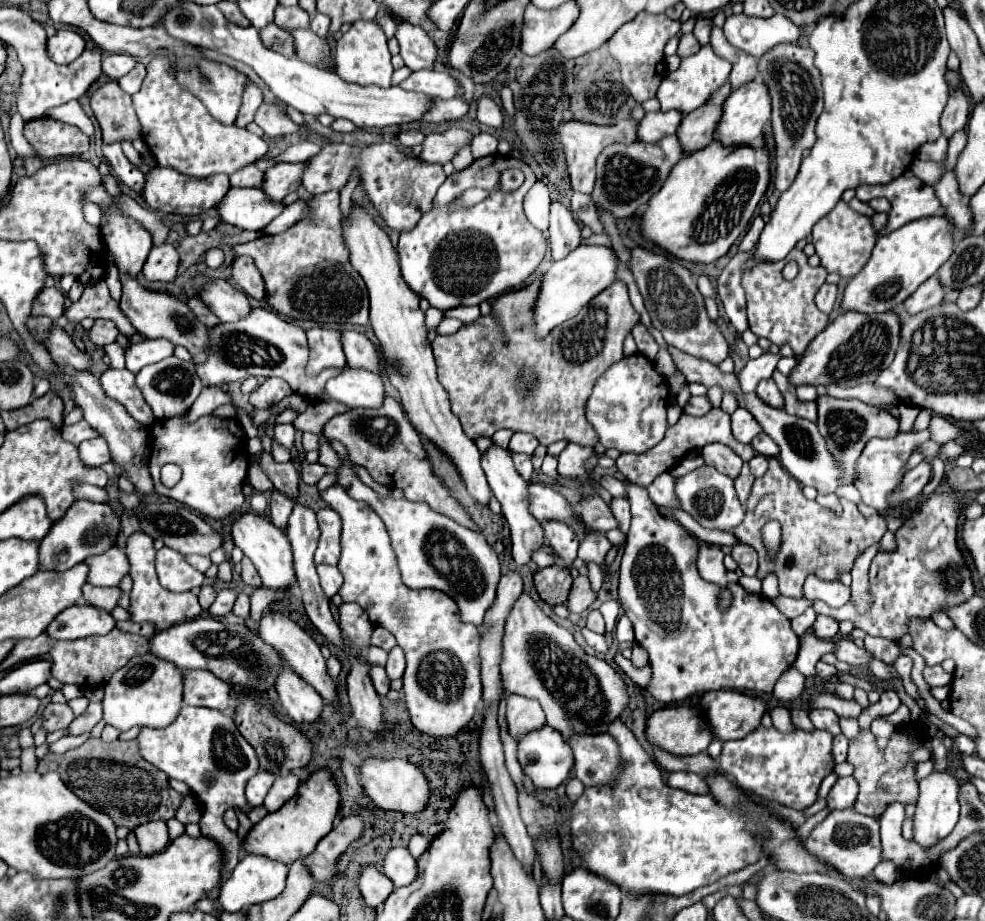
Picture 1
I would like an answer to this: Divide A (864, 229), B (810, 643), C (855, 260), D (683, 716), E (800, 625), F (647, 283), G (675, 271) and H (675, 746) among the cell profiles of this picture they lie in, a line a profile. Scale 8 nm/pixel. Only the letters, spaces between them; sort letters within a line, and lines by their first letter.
A C
B
D H
E
F G

